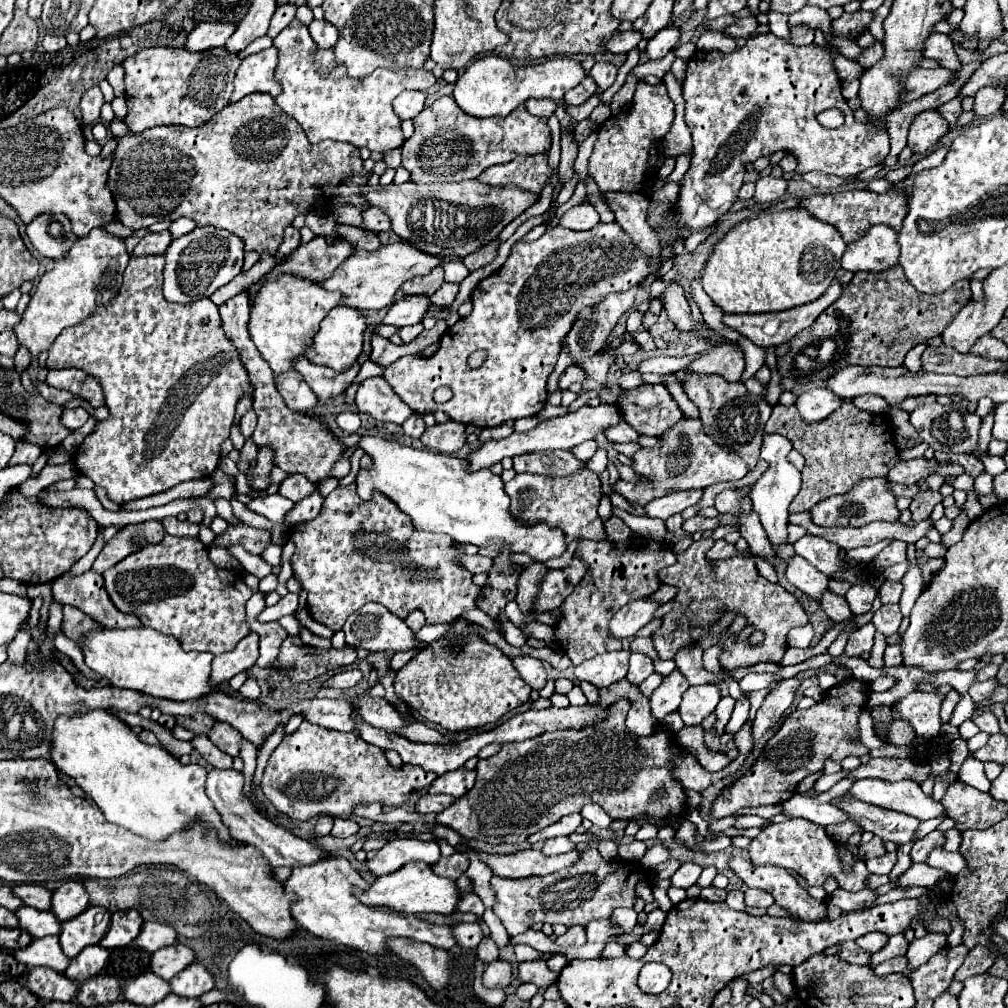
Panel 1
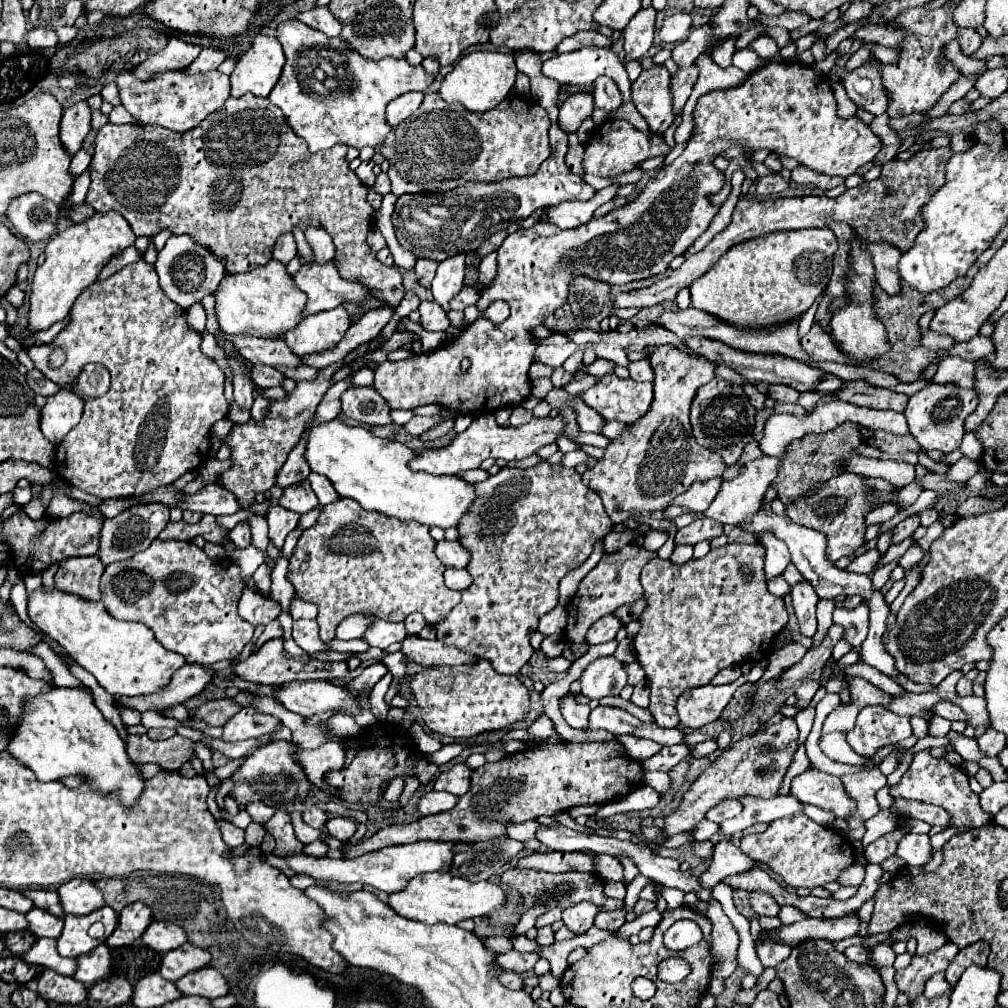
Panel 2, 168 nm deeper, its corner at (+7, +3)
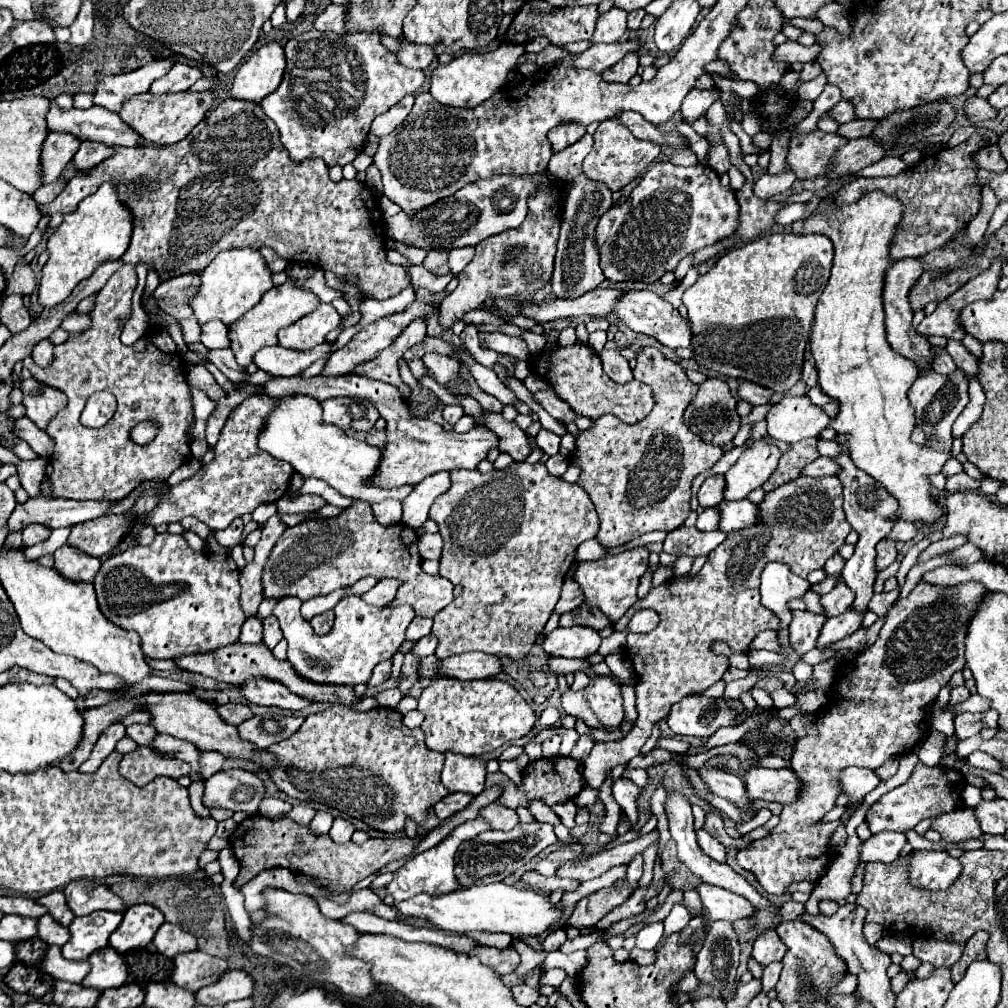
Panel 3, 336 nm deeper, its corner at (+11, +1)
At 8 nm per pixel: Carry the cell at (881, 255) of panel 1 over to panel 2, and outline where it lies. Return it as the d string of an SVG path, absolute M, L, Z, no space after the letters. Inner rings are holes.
M862 243L862 249L866 249L872 257L874 269L876 269L876 281L888 295L896 295L900 291L900 273L898 273L898 259L900 251L894 245L882 243Z

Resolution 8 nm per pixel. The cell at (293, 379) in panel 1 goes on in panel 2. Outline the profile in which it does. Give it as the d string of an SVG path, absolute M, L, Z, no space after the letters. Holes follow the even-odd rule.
M256 365L256 369L252 371L252 381L260 387L282 387L282 381L286 379L284 373L280 373L274 367L266 367L266 365Z

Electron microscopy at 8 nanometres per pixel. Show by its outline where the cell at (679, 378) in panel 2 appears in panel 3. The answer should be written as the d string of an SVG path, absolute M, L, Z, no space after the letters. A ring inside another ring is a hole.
M644 347L642 353L638 353L636 361L638 365L634 369L634 379L650 385L656 397L656 407L652 409L652 413L636 425L624 425L614 415L602 415L600 419L592 421L586 431L578 433L576 449L570 457L570 463L580 467L578 485L588 493L600 517L596 539L604 547L618 547L648 531L674 531L676 527L680 527L690 513L690 487L694 477L710 469L722 457L720 447L696 439L696 435L684 425L682 413L692 401L692 393L698 391L698 385L694 385L686 377L686 371L674 361L664 359L662 353L654 347Z

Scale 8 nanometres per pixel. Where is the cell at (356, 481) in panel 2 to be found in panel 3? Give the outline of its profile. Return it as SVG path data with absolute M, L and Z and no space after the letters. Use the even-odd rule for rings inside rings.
M306 395L284 397L276 403L272 415L268 415L258 435L258 447L266 451L268 455L274 455L276 459L290 463L302 477L322 479L330 487L340 491L342 495L354 497L366 503L376 503L384 499L402 501L412 491L412 485L404 485L404 487L390 489L390 491L366 485L364 481L368 481L378 469L382 451L378 447L366 445L364 441L358 441L346 435L340 427L332 423L324 423L322 405L316 399L306 397Z

